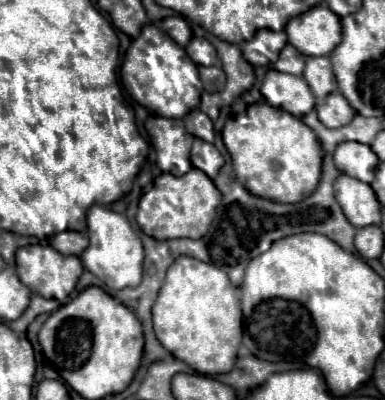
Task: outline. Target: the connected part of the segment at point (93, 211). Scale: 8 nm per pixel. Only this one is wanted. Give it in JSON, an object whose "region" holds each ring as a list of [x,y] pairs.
{"region":[[[92,206],[88,210],[88,230],[86,232],[88,232],[90,244],[80,256],[84,268],[90,270],[94,276],[98,276],[112,290],[138,286],[142,280],[144,250],[142,250],[142,240],[132,230],[128,218],[104,206]]]}

